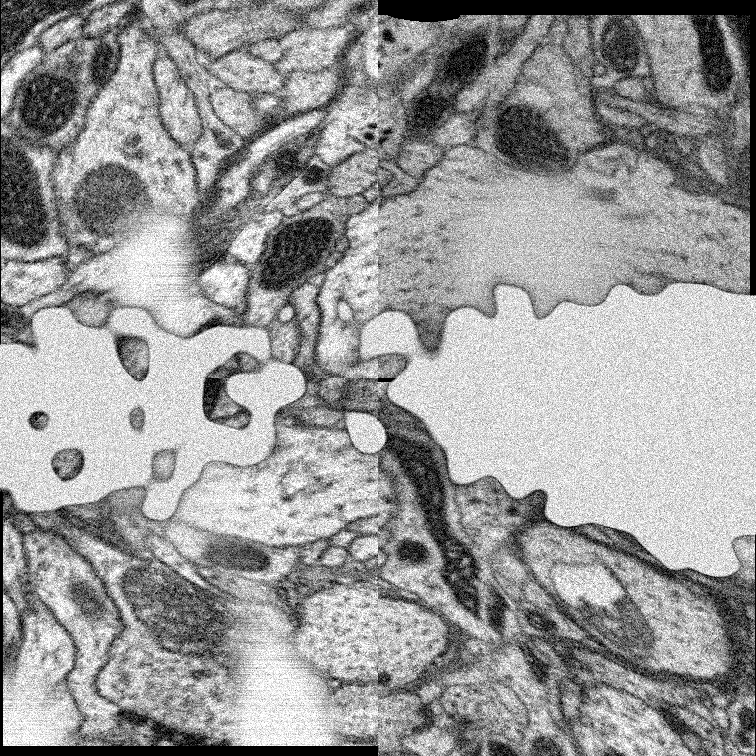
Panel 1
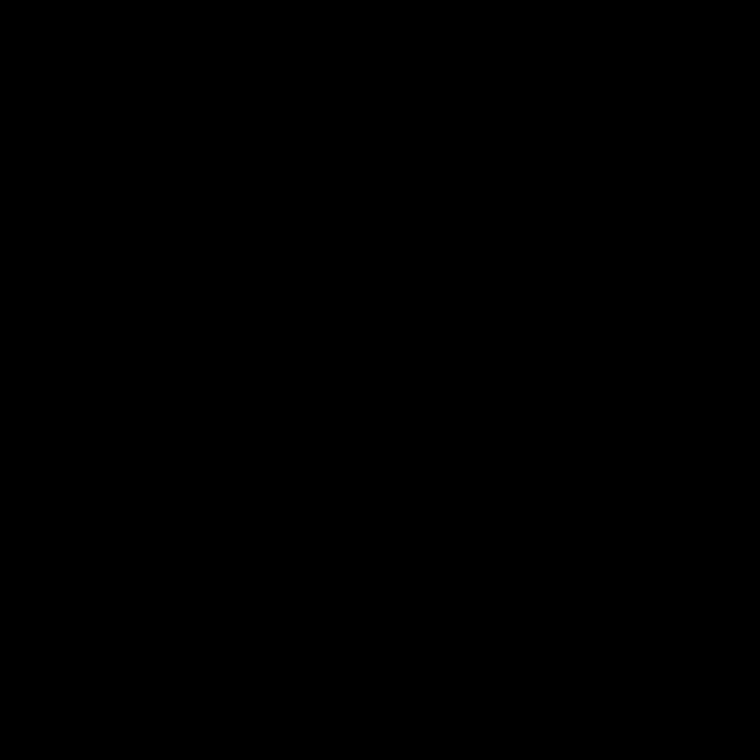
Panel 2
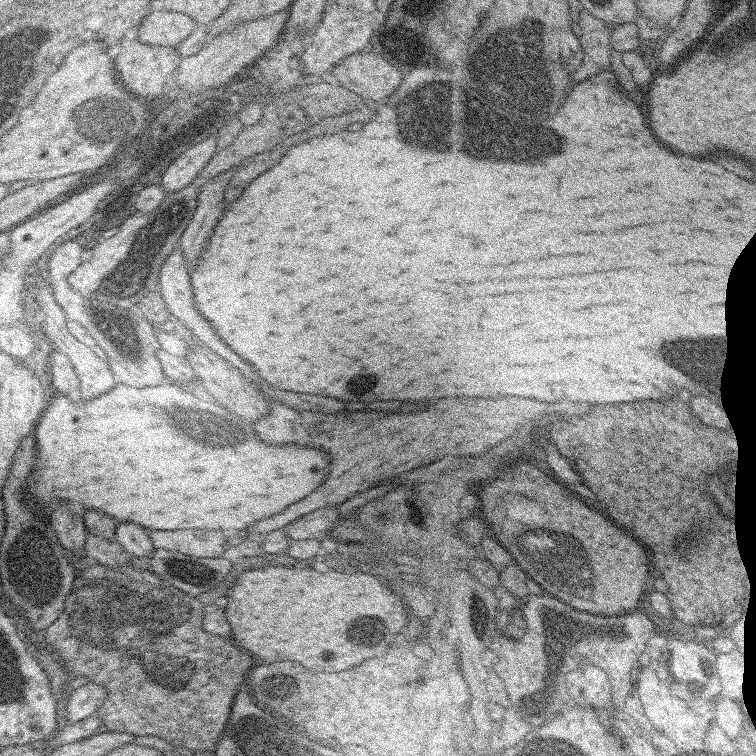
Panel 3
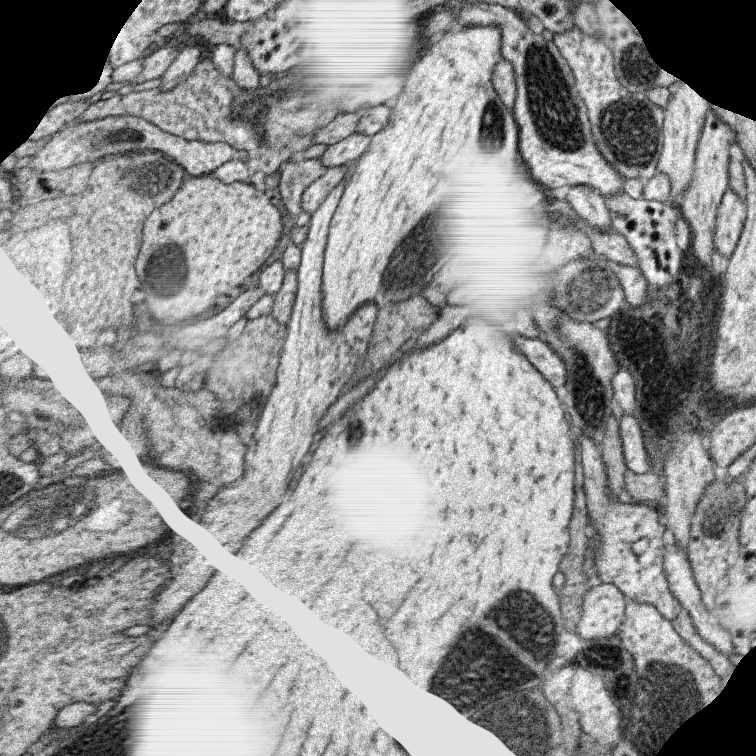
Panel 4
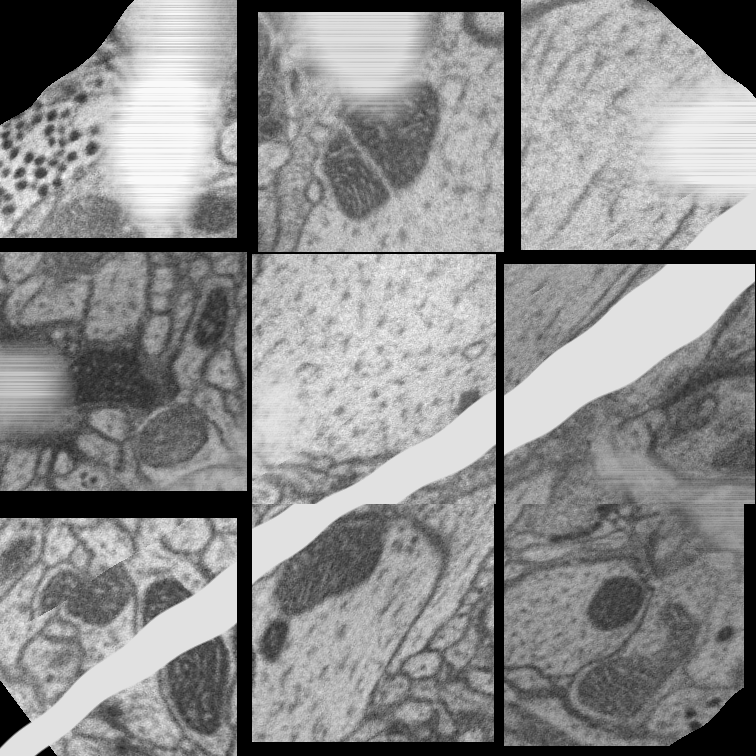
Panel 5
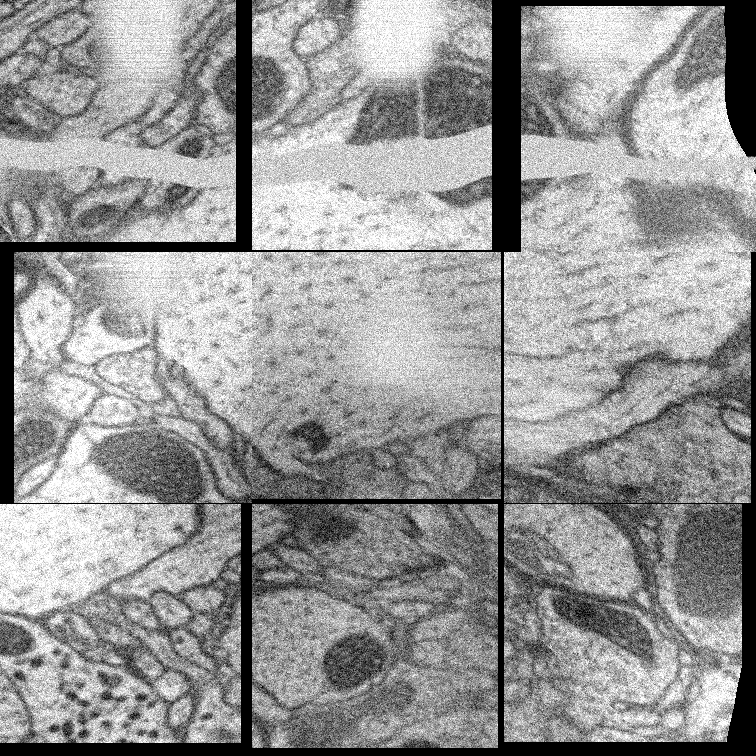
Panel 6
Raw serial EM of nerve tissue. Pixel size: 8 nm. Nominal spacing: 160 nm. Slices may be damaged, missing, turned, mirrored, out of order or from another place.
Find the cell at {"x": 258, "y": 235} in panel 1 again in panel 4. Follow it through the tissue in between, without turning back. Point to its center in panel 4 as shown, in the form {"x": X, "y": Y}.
{"x": 636, "y": 459}

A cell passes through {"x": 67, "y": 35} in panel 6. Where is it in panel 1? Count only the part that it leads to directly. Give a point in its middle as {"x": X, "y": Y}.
{"x": 232, "y": 108}

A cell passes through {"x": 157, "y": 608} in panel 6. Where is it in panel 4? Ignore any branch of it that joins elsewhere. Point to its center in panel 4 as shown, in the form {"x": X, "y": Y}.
{"x": 352, "y": 148}

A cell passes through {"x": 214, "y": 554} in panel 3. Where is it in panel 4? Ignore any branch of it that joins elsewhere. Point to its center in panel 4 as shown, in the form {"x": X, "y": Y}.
{"x": 315, "y": 193}

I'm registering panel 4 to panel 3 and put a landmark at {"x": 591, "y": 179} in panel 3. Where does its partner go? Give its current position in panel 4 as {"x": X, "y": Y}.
{"x": 364, "y": 751}

